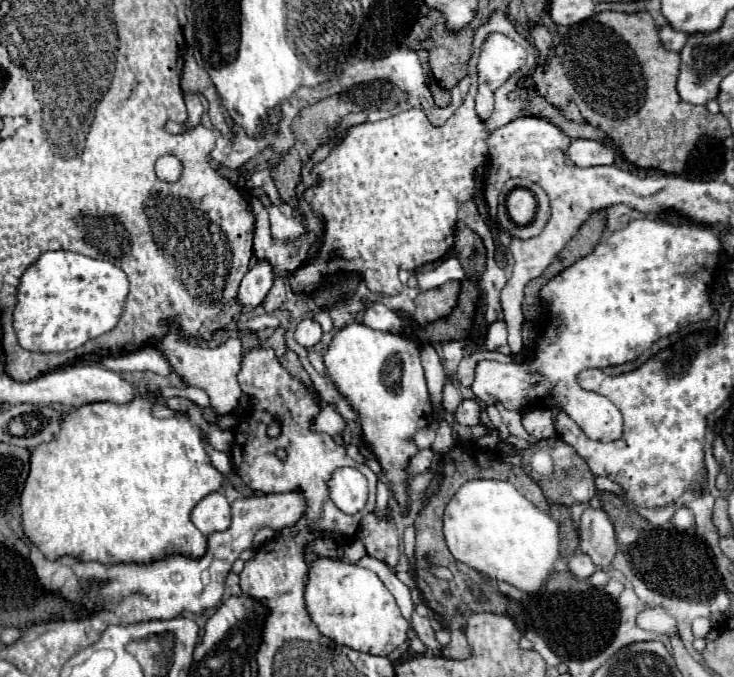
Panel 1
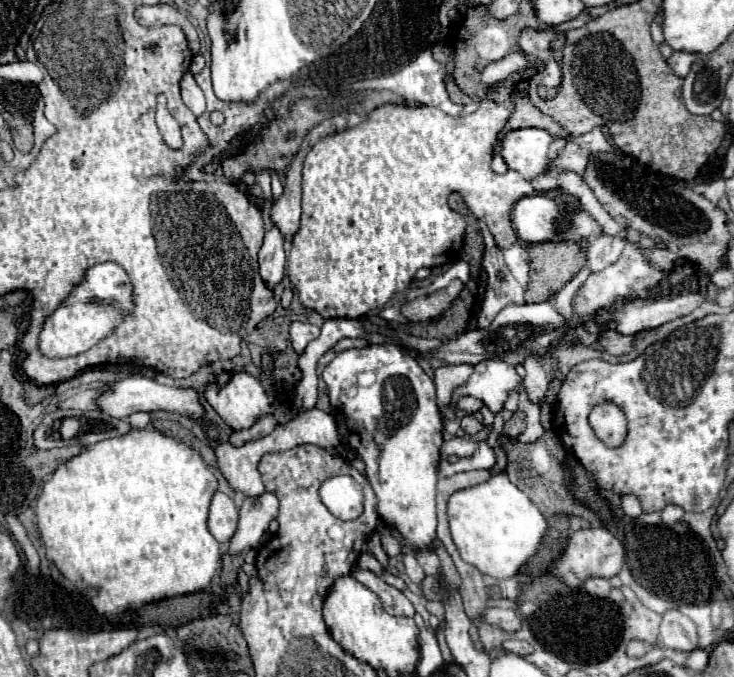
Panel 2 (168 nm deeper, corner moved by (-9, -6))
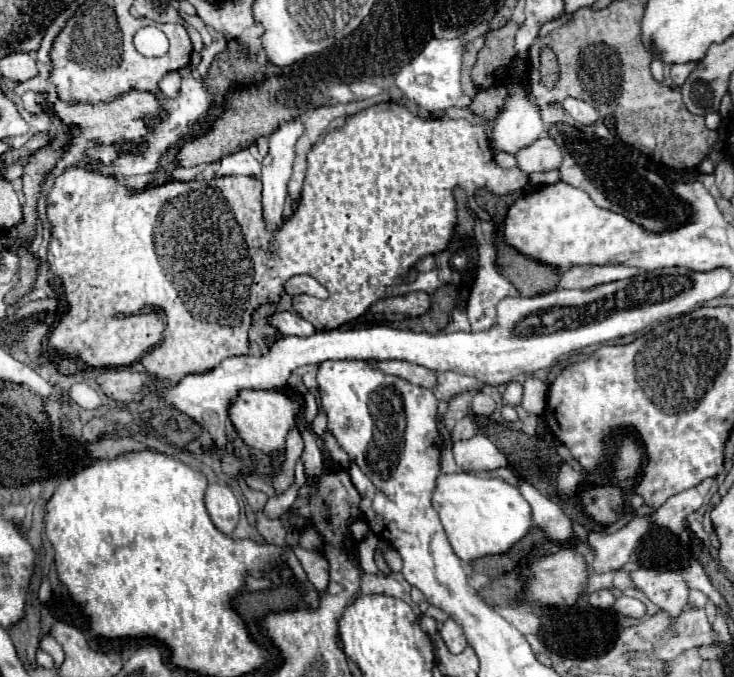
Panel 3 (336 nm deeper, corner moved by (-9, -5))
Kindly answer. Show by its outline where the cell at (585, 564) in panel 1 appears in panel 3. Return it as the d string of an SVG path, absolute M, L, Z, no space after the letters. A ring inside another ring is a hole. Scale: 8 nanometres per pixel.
M606 588L606 590L598 590L598 592L592 592L590 596L590 604L594 608L610 608L614 604L614 594Z

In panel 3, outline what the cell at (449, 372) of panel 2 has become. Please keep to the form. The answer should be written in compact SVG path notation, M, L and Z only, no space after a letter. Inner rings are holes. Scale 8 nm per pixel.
M386 360L386 362L378 362L382 366L382 370L386 370L386 374L398 374L400 378L406 378L408 382L416 384L416 386L424 386L424 388L434 388L438 384L436 380L436 372L418 366L418 364L410 364L404 360Z

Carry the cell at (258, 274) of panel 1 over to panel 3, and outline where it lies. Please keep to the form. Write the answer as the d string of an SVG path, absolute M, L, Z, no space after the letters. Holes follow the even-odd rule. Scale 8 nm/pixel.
M296 118L292 122L286 122L282 124L268 140L270 140L270 152L268 156L262 160L262 184L264 184L264 190L262 190L262 208L264 208L264 222L266 222L266 228L268 232L276 232L282 222L284 222L284 204L286 204L286 184L288 184L288 178L292 174L292 162L294 162L294 144L298 140L298 136L302 134L302 120Z

